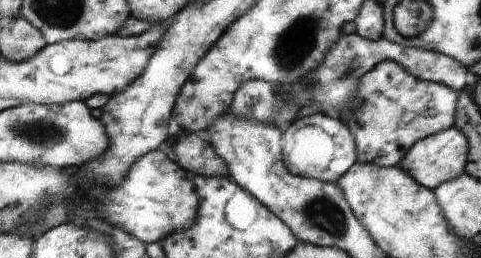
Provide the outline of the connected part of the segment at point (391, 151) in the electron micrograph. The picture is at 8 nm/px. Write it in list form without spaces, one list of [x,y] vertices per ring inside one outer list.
[[[384,61],[376,65],[375,69],[362,77],[355,104],[352,110],[342,117],[357,144],[358,162],[374,163],[379,167],[395,167],[400,164],[419,141],[454,127],[457,120],[458,94],[459,92],[453,91],[449,86],[414,78],[394,61]]]

